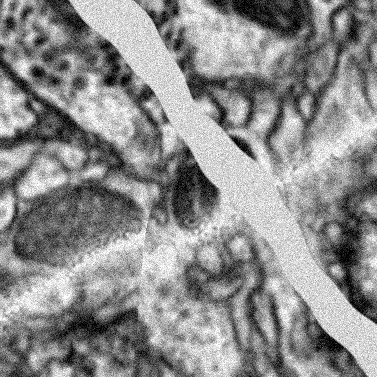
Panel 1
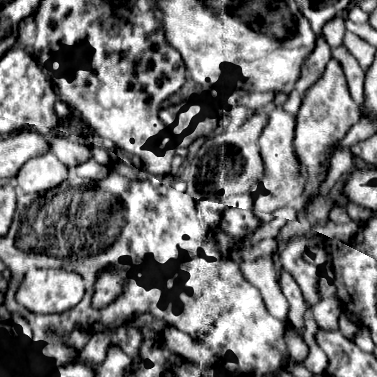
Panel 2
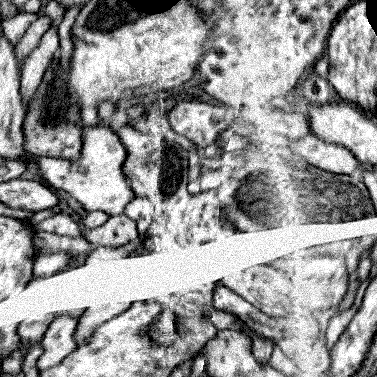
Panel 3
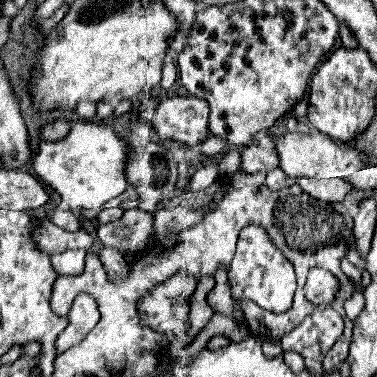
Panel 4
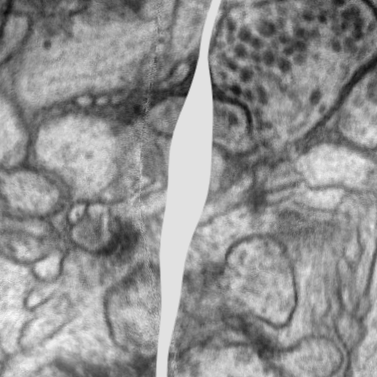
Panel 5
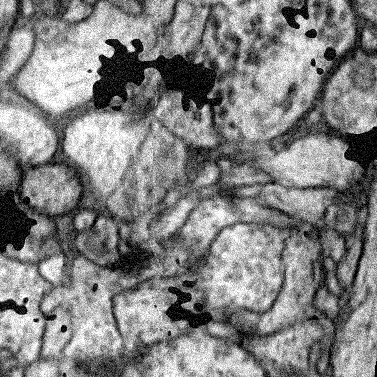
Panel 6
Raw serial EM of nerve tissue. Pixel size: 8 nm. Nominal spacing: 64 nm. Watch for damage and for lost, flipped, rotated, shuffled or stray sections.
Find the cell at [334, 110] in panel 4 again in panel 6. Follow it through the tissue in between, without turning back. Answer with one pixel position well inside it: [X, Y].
[355, 108]

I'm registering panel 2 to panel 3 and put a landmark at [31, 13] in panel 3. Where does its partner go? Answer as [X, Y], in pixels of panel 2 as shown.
[359, 25]

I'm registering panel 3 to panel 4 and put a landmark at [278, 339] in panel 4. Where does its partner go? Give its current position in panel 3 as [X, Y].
[269, 340]

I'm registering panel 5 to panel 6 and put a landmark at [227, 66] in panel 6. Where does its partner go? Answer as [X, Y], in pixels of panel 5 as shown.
[249, 67]

